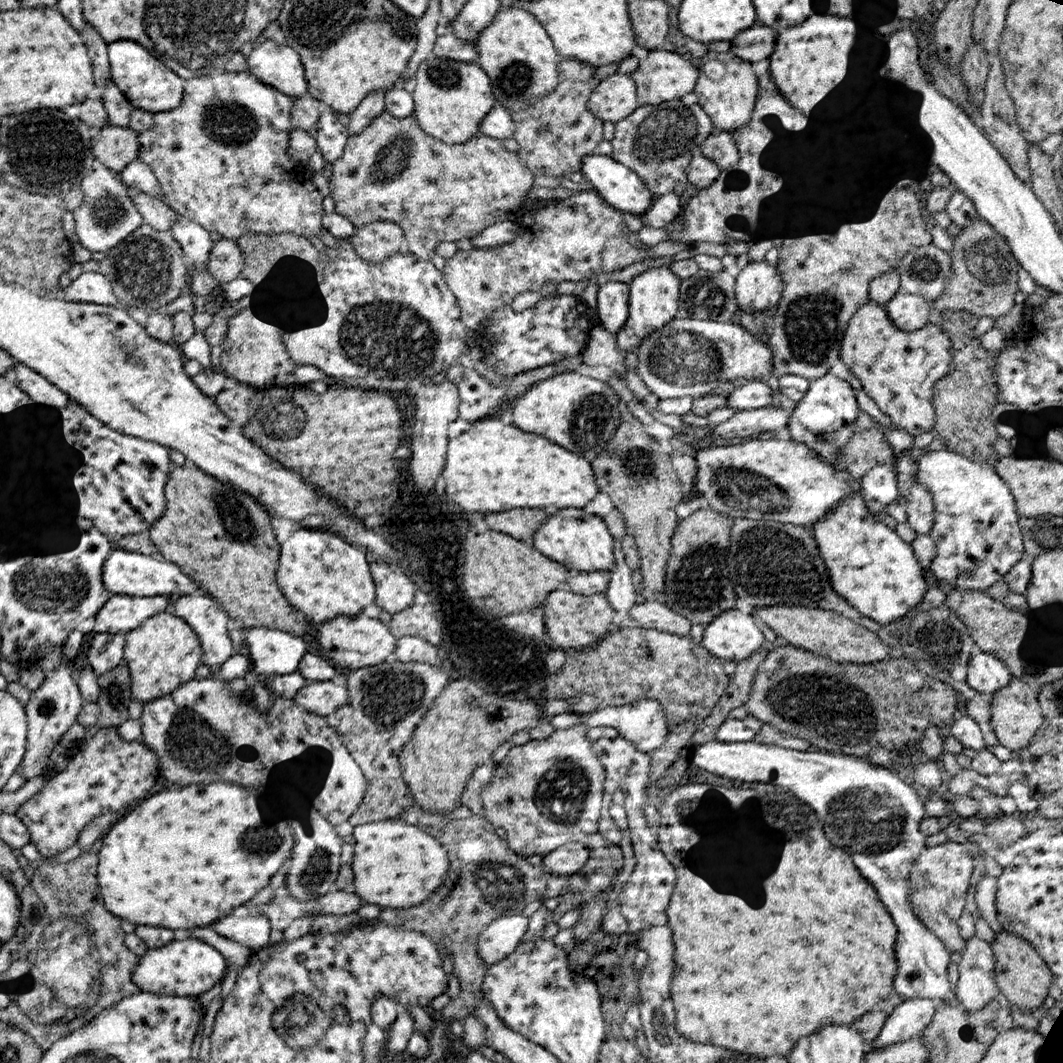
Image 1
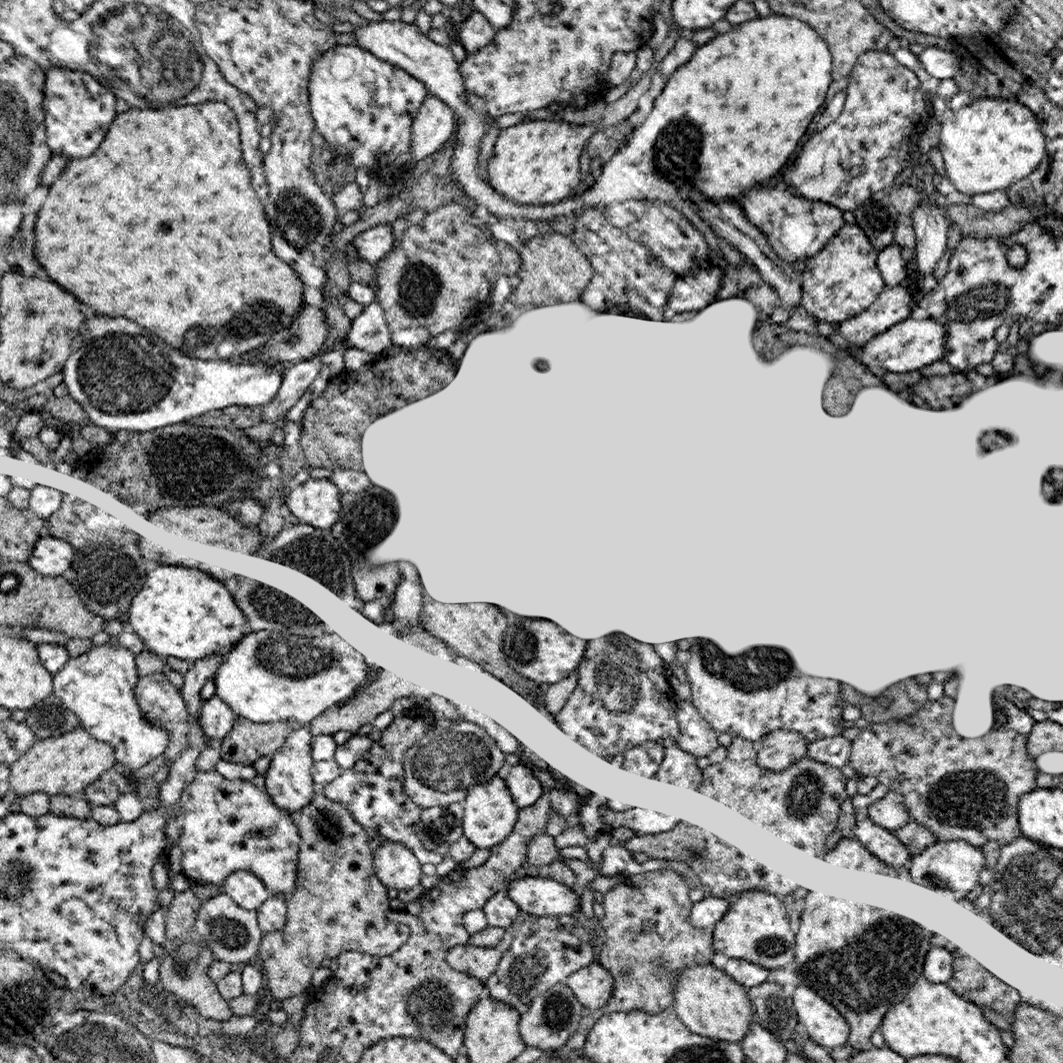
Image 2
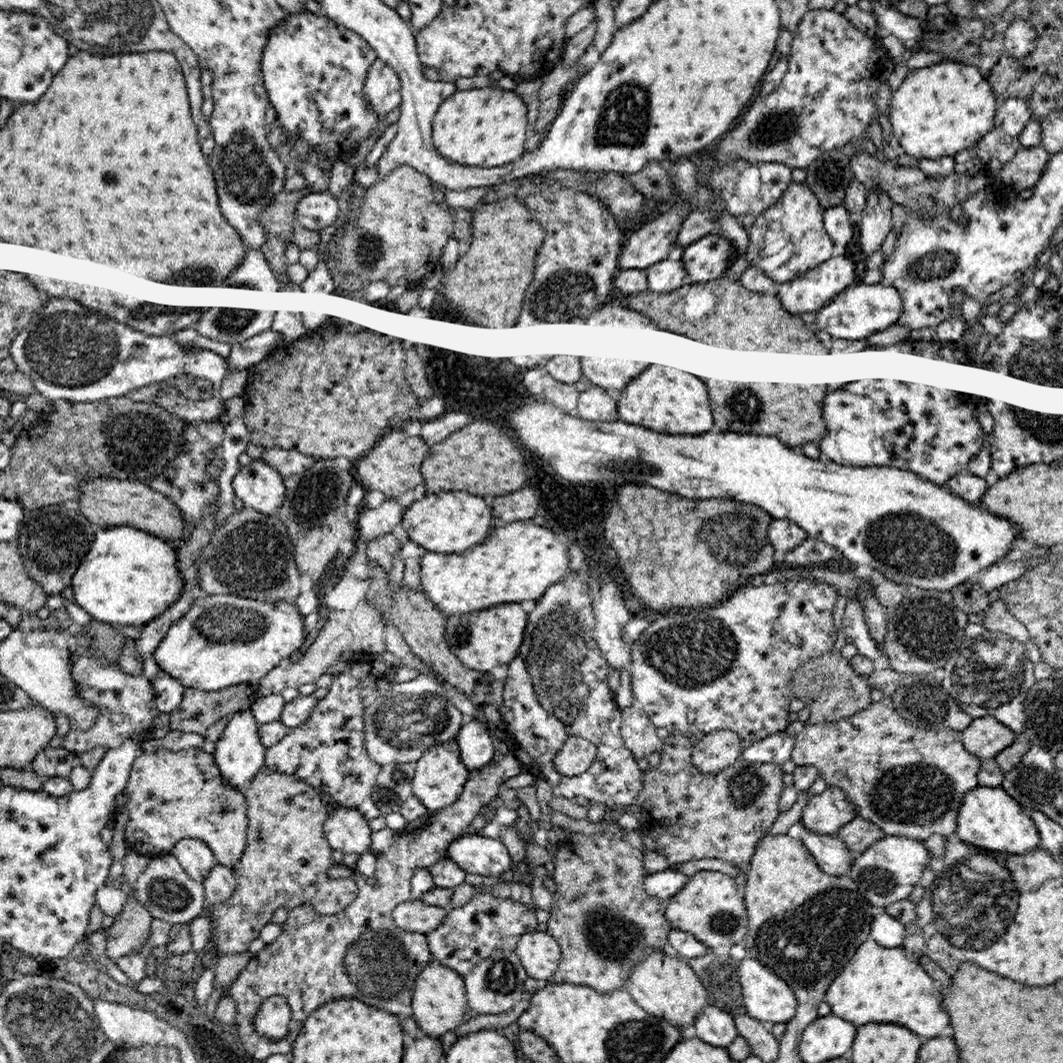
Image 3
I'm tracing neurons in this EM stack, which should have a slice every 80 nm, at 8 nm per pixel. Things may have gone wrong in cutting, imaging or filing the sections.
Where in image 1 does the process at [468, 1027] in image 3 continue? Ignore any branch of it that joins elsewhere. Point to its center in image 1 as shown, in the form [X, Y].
[573, 133]

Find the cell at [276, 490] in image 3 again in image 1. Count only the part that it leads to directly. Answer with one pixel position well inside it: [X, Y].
[731, 635]

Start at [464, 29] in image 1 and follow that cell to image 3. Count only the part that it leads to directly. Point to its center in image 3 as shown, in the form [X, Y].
[714, 1026]

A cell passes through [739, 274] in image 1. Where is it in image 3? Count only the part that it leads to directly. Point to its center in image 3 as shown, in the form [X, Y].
[349, 831]

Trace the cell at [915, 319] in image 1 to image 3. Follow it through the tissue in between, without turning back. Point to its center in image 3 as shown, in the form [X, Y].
[198, 860]

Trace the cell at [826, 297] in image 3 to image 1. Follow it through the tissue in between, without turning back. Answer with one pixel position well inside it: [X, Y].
[122, 612]

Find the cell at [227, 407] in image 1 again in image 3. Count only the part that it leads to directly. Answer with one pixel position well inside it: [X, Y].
[785, 535]

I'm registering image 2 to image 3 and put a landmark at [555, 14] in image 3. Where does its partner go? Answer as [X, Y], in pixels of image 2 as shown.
[606, 51]

